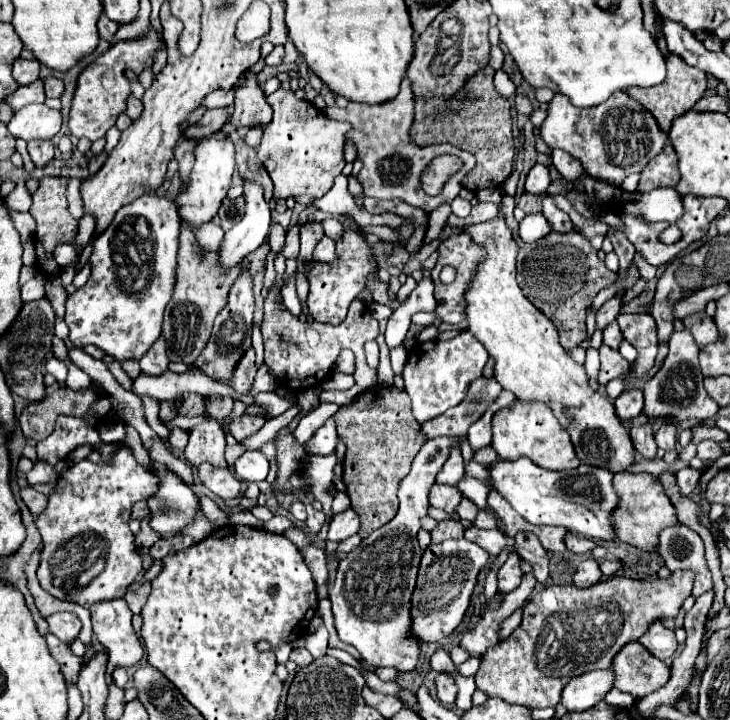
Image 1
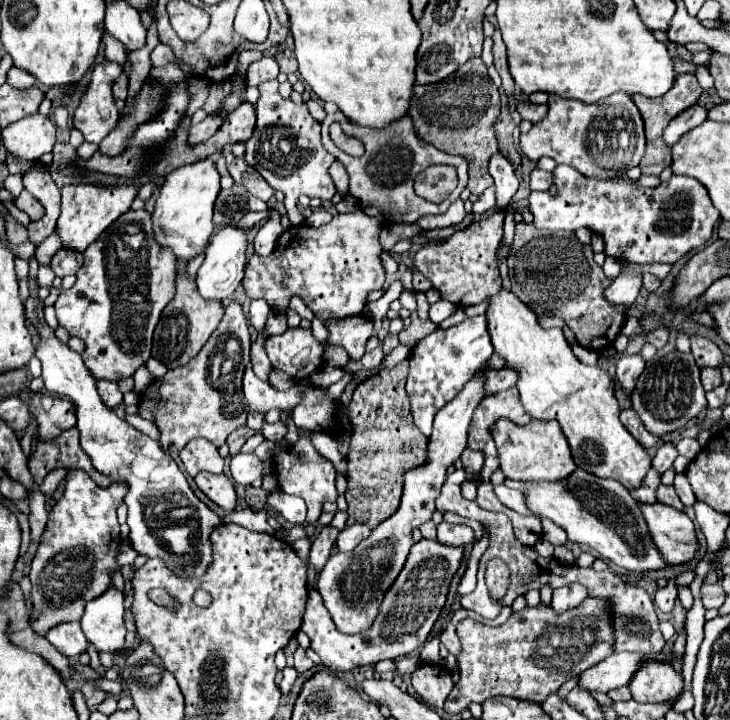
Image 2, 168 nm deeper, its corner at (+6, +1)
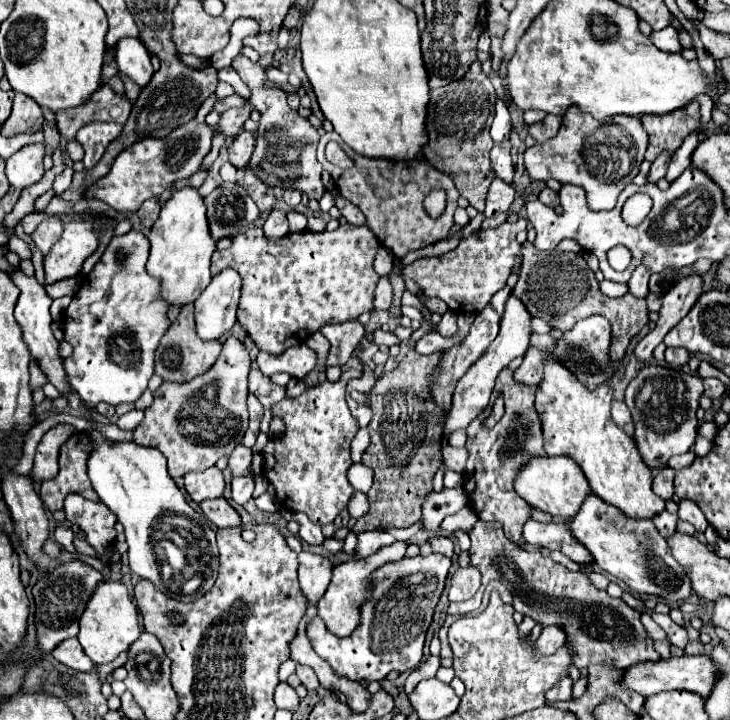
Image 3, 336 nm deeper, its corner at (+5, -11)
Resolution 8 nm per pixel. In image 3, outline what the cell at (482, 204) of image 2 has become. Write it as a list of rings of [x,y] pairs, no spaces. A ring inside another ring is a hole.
[[[495,178],[489,192],[487,192],[487,208],[483,214],[489,218],[493,214],[507,212],[513,200],[515,200],[515,184],[509,184],[501,178]]]

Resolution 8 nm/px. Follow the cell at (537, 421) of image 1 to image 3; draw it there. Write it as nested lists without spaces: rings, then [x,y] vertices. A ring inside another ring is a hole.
[[[541,456],[541,458],[529,460],[519,470],[519,476],[515,480],[515,492],[519,492],[519,496],[523,496],[523,500],[527,500],[533,508],[543,510],[551,516],[559,516],[563,520],[571,520],[579,512],[583,500],[591,494],[591,488],[587,484],[583,470],[571,458]]]

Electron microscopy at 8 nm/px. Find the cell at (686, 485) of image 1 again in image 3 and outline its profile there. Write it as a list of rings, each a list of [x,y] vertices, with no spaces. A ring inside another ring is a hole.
[[[681,500],[681,504],[679,504],[679,518],[689,522],[689,524],[693,524],[697,532],[705,532],[705,528],[709,526],[705,514],[691,500]]]

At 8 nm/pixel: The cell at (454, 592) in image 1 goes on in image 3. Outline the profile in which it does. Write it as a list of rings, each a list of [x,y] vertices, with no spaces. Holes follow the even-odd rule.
[[[443,554],[403,558],[383,564],[371,574],[369,596],[361,606],[361,622],[347,638],[339,638],[327,630],[323,620],[313,620],[307,636],[319,656],[323,656],[335,672],[355,682],[383,680],[391,670],[407,672],[417,668],[423,658],[423,642],[433,610],[441,598],[451,558]]]

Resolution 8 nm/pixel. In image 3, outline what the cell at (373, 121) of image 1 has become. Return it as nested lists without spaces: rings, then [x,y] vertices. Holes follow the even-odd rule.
[[[325,132],[319,140],[317,160],[331,174],[339,194],[343,198],[347,198],[349,202],[353,202],[365,214],[367,226],[371,228],[371,232],[375,232],[375,236],[387,250],[391,250],[397,258],[401,258],[411,250],[419,250],[419,248],[425,248],[429,244],[435,244],[435,242],[447,238],[447,234],[453,226],[453,212],[457,208],[457,198],[459,198],[459,192],[447,174],[435,172],[435,168],[431,168],[431,164],[427,164],[421,158],[417,158],[413,162],[371,160],[371,158],[363,158],[363,156],[355,154],[351,148],[347,148],[345,152],[355,162],[355,166],[341,170],[325,160],[323,150],[329,140],[335,140],[337,144],[341,142],[337,132]],[[435,188],[441,188],[447,192],[447,208],[441,218],[429,218],[423,208],[425,196]]]

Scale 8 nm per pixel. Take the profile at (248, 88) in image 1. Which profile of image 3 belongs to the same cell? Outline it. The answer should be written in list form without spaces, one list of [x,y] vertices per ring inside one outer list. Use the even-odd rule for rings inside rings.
[[[243,130],[235,140],[233,144],[229,146],[229,162],[235,166],[235,168],[245,168],[249,164],[249,158],[253,154],[253,148],[255,148],[255,138],[251,132]]]

